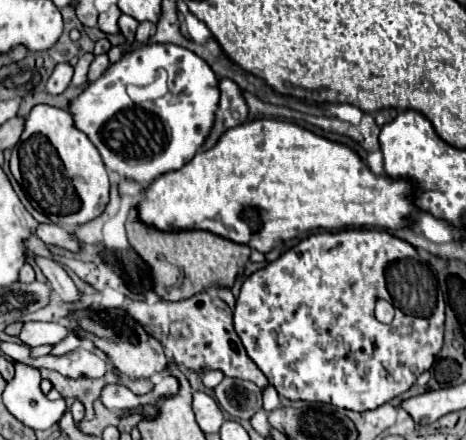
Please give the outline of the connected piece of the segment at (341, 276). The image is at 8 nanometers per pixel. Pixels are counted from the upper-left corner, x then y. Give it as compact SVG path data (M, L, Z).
M324 231L306 237L244 281L236 299L234 327L248 357L266 375L270 385L276 387L278 395L290 401L320 401L362 413L408 391L418 375L434 365L442 349L444 305L436 305L432 317L410 317L396 309L392 325L384 325L374 317L378 299L392 301L384 271L386 265L398 257L418 257L418 251L386 231Z

